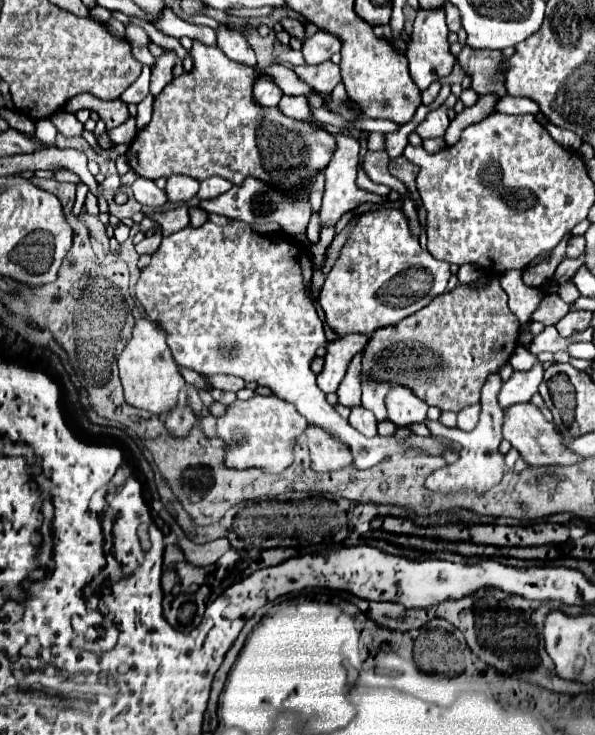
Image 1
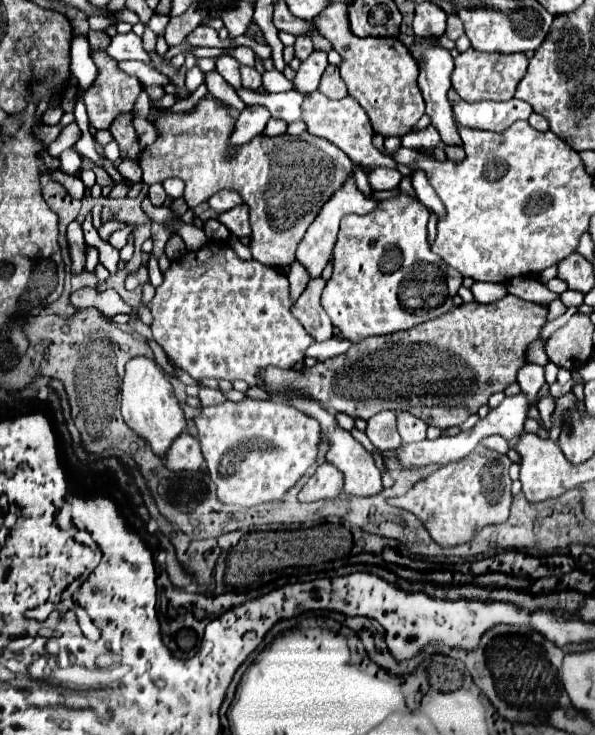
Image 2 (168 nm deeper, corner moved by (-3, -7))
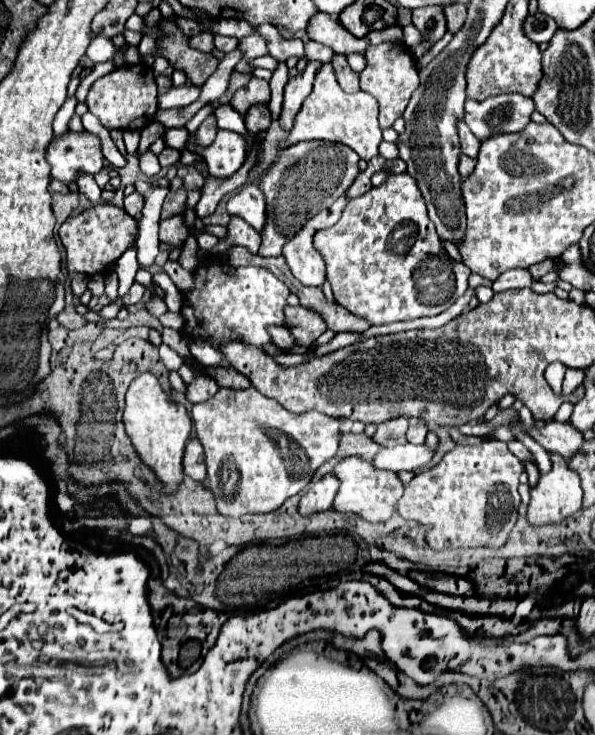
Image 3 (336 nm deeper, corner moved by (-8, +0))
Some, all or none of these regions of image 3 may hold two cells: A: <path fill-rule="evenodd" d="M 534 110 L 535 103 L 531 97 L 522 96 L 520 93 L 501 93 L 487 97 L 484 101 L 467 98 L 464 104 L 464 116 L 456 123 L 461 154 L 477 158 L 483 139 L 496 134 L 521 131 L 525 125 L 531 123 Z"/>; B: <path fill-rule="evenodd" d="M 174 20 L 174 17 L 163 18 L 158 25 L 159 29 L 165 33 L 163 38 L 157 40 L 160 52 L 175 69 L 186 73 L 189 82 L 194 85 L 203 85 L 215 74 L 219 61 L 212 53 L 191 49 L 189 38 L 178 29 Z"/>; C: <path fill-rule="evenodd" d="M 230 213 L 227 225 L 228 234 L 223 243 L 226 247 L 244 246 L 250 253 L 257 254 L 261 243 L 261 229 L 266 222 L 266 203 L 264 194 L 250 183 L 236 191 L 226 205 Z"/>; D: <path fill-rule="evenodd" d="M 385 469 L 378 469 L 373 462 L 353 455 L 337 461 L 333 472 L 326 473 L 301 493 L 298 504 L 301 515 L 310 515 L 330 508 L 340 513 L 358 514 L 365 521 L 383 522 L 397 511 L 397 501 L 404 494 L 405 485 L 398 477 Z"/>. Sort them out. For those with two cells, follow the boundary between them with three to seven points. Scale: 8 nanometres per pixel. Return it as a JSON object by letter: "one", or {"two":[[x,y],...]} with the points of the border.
{"A":{"two":[[463,118],[469,130],[481,141]]},"B":"one","C":{"two":[[231,215],[236,214],[240,216],[260,232]]},"D":{"two":[[333,471],[333,474],[340,483],[333,498],[332,507]]}}

